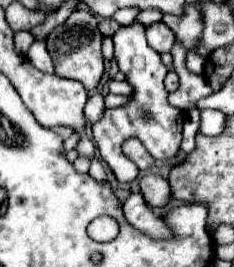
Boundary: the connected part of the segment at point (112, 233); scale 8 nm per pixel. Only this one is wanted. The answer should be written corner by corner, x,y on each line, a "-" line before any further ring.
109,216
95,218
87,227
88,235
100,243
110,242
119,233
118,223

